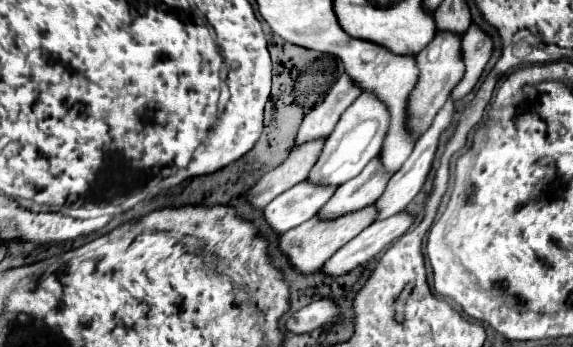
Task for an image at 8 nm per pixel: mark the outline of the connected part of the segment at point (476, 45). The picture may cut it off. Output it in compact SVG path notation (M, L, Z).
M472 24L462 38L462 60L466 72L450 94L454 100L460 100L472 92L490 56L492 56L492 40L476 24Z

